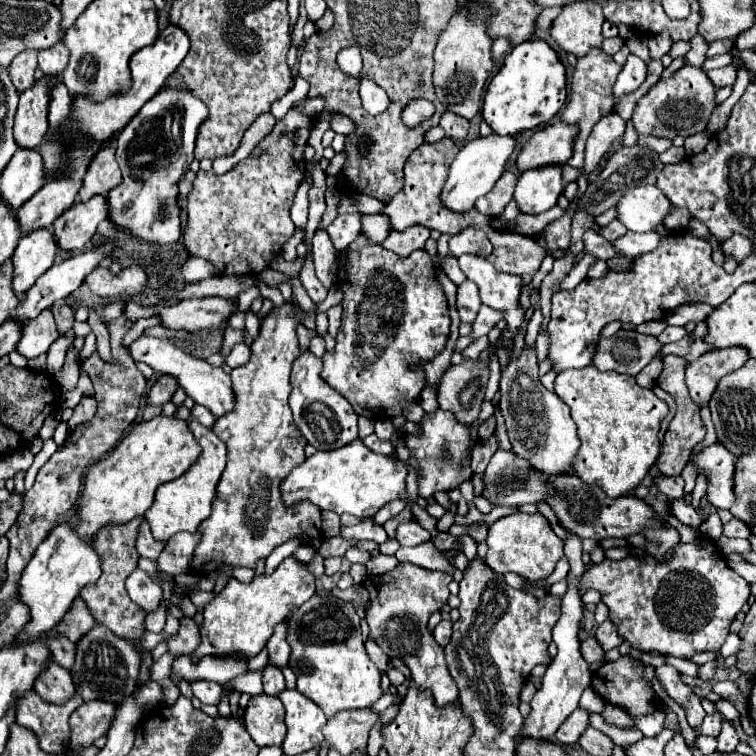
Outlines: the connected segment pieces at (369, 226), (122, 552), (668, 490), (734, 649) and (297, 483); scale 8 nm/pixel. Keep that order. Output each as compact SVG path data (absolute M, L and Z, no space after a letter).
M367 215L367 221L363 221L363 233L375 241L383 241L391 233L391 219L387 215Z
M135 517L135 519L121 523L121 525L107 523L97 531L95 549L99 549L99 555L103 557L103 573L101 573L99 581L85 585L81 589L81 599L91 609L93 617L101 625L109 627L117 637L129 637L129 641L139 641L139 637L145 631L145 627L143 627L145 611L129 599L127 589L125 589L125 579L137 569L139 555L135 553L135 537L137 537L139 525L143 521L145 521L145 517Z
M657 477L655 483L659 485L659 491L665 493L667 497L673 497L673 499L683 499L683 493L685 493L685 483L681 477Z
M731 633L731 635L727 637L727 641L723 643L721 651L719 651L719 653L721 653L721 657L729 657L729 655L736 654L740 650L741 643L741 637L737 637L737 635L733 635L733 633Z
M355 439L345 447L333 451L317 451L313 457L305 459L303 465L295 467L295 471L287 475L281 485L281 493L287 505L309 499L321 509L329 509L339 515L351 513L359 519L369 519L383 505L399 499L399 495L407 487L407 475L409 469L401 459L375 453L365 447L361 439Z

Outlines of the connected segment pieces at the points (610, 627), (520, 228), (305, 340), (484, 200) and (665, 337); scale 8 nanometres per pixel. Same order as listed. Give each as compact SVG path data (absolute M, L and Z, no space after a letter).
M607 619L605 623L601 623L597 627L595 637L603 645L603 649L607 649L607 651L613 647L619 647L623 643L623 637L619 635L619 627L615 623L611 623L611 619Z
M555 205L553 209L549 209L547 213L541 213L541 215L523 213L515 221L509 223L509 231L515 231L515 233L521 233L521 235L539 235L549 221L563 217L563 213L565 211L559 205Z
M299 323L297 325L296 332L301 352L305 351L308 348L311 339L317 335L317 332L315 330L306 328L303 323Z
M507 169L503 173L503 177L495 183L495 187L485 197L479 197L479 201L475 203L475 207L483 215L495 215L495 217L501 215L503 209L507 207L507 203L513 199L515 185L517 185L517 175Z
M669 325L657 339L661 341L661 343L673 343L673 341L679 341L679 339L683 339L687 335L687 331L685 331L685 327L673 327L673 325Z

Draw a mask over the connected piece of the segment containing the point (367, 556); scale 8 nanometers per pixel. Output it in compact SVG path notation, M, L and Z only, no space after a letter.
M351 547L351 549L345 553L345 557L347 557L351 563L363 563L363 565L367 565L367 563L371 561L371 553L361 551L361 549L355 549L355 547Z

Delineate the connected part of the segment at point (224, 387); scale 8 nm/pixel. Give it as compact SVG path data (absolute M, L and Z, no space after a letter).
M143 335L135 343L129 345L129 351L131 351L131 357L135 361L143 361L143 363L151 365L155 371L175 377L179 381L179 385L187 391L187 395L195 403L207 407L215 417L221 417L221 415L235 409L235 393L233 393L231 377L221 367L211 367L205 359L197 359L197 357L185 353L175 343L171 343L169 339L157 339L157 337L145 337Z

